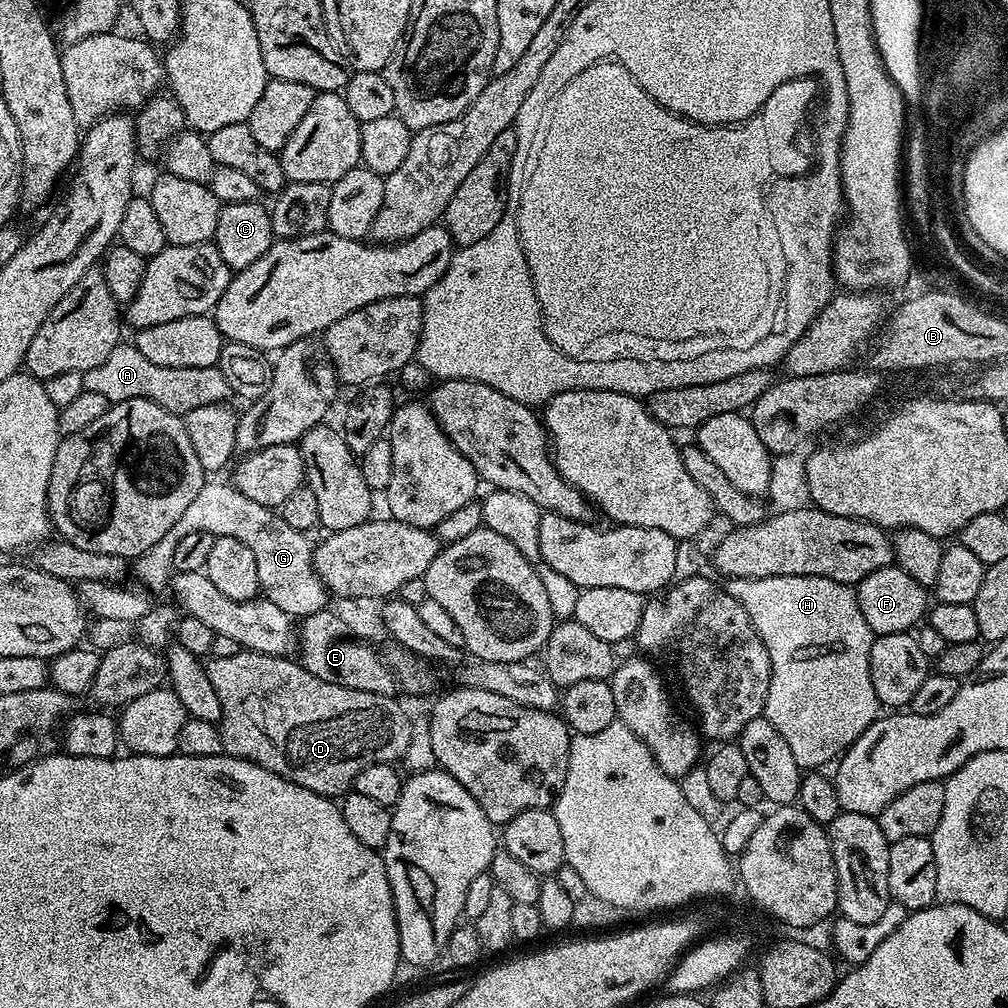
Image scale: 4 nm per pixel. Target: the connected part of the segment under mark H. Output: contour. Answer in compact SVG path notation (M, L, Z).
M775 576L774 578L731 578L726 584L728 592L742 605L758 638L766 646L766 654L770 654L770 684L764 703L764 719L786 738L790 751L794 753L794 762L802 770L820 770L825 766L827 760L835 761L837 757L848 751L848 747L865 732L878 718L882 705L878 697L874 694L874 682L870 682L870 646L874 639L870 626L866 626L866 618L862 618L862 610L856 601L856 593L849 585L839 584L830 578L818 578L817 576Z

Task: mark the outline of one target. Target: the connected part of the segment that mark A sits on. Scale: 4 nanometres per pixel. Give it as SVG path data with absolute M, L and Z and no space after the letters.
M132 342L116 344L102 366L94 366L94 370L86 370L82 375L84 391L102 394L109 405L126 402L130 398L146 398L162 406L162 410L170 410L174 415L183 417L198 406L223 404L233 395L230 382L226 382L219 366L157 366L150 362L150 358L144 357L142 350L138 350Z

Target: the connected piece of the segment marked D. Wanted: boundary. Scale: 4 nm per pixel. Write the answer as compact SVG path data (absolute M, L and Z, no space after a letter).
M242 650L238 654L230 654L230 658L212 658L207 661L206 667L208 669L208 677L210 678L210 683L214 685L214 691L218 694L218 702L222 702L222 714L224 717L219 722L220 737L222 738L222 746L224 747L224 752L230 756L237 756L243 760L249 760L255 764L261 764L266 770L270 770L274 774L278 774L282 778L286 778L290 782L294 782L298 786L306 786L306 790L314 790L319 796L326 796L329 798L340 798L349 791L352 779L356 777L361 770L366 766L371 764L396 764L397 762L403 761L404 755L406 754L406 748L410 746L410 734L412 733L412 720L410 716L404 713L404 708L399 704L399 699L393 698L391 696L383 696L382 694L366 694L366 690L350 690L346 686L338 686L334 682L322 682L322 678L318 678L314 674L310 674L310 670L306 670L304 665L297 662L295 659L289 658L288 656L271 656L270 654L262 654L261 652L249 652L247 650Z

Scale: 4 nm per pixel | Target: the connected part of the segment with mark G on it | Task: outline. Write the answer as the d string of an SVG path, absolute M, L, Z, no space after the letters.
M206 482L202 490L198 490L194 502L186 506L186 514L178 531L168 532L162 542L150 546L146 554L138 557L134 572L140 575L141 582L152 588L160 588L163 584L165 587L169 583L174 562L174 546L178 546L181 536L194 534L194 530L206 530L215 536L229 536L238 538L238 542L246 542L258 562L258 580L263 597L274 602L274 606L278 606L288 616L303 618L327 607L328 591L313 570L313 545L308 544L309 537L294 530L294 526L286 526L279 511L246 498L246 494L239 492L230 482Z

